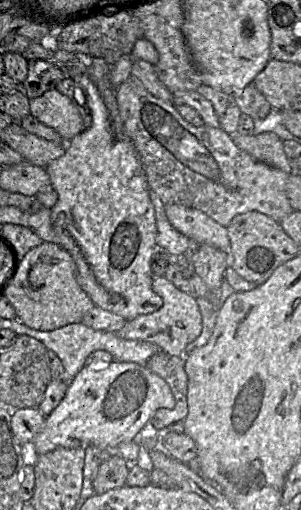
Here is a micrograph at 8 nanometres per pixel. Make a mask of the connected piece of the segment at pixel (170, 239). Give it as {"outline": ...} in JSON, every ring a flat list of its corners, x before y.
{"outline":[[151,189,150,199,155,210,157,250,161,250,165,254,183,254,189,246,190,239,170,224,166,216,165,205]]}

